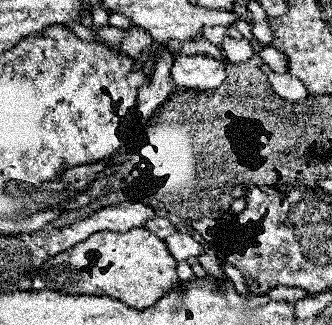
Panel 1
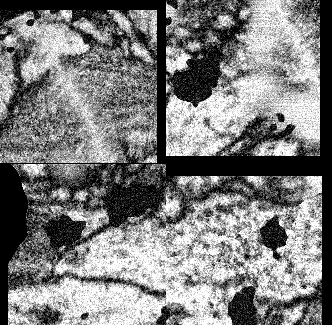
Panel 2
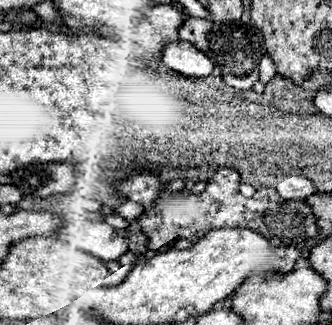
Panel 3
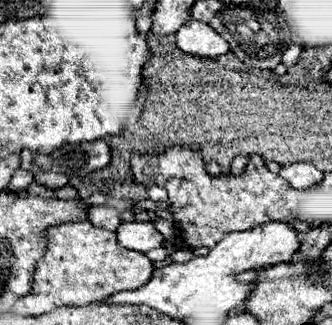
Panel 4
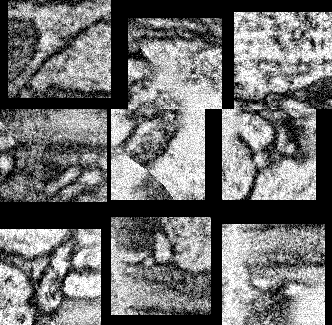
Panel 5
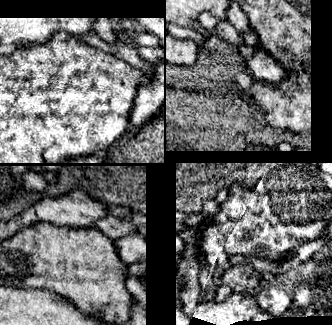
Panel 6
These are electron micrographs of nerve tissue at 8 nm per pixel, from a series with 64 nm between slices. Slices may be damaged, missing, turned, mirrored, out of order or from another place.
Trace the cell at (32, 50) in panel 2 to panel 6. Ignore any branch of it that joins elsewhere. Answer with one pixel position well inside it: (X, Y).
(149, 99)

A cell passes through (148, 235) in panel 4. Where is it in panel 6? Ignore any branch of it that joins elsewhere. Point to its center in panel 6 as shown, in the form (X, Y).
(132, 248)

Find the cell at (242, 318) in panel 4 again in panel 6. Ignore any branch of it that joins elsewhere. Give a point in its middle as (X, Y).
(273, 300)

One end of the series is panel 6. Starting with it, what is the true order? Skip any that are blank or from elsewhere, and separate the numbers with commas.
6, 1, 2, 5, 3, 4

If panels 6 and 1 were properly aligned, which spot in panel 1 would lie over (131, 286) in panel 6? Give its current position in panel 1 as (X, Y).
(192, 282)

